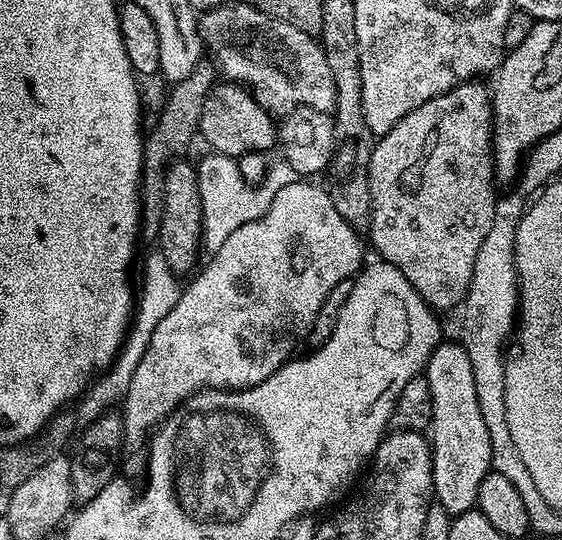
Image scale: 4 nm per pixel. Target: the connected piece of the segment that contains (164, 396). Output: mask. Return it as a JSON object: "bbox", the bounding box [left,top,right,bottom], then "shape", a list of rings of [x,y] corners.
{"bbox":[122,180,365,451],"shape":[[[297,180],[288,184],[286,188],[282,188],[282,192],[278,192],[274,196],[274,200],[270,204],[268,211],[264,213],[264,216],[256,222],[242,224],[242,228],[230,232],[226,244],[222,244],[222,248],[218,248],[209,257],[212,259],[209,260],[204,271],[202,271],[202,268],[195,275],[197,278],[189,286],[187,283],[181,289],[178,304],[174,304],[174,308],[170,308],[170,312],[166,312],[166,320],[162,320],[162,324],[158,324],[158,328],[154,328],[154,336],[150,336],[150,345],[146,348],[141,362],[138,363],[138,369],[134,372],[130,383],[130,392],[126,392],[126,396],[122,399],[125,451],[143,451],[156,427],[176,407],[182,405],[191,394],[196,394],[200,390],[209,388],[213,390],[245,390],[254,384],[262,384],[262,380],[266,380],[271,374],[278,372],[278,368],[293,357],[294,351],[292,349],[295,348],[296,342],[301,341],[303,343],[307,339],[308,332],[312,329],[314,320],[318,316],[318,308],[322,308],[322,300],[326,300],[326,296],[330,296],[330,288],[334,288],[334,284],[338,284],[342,280],[352,278],[361,269],[362,263],[365,261],[364,250],[360,247],[359,236],[361,235],[355,227],[347,223],[338,214],[337,209],[331,203],[331,197],[327,189],[323,185],[315,186],[312,182],[315,181]]]}

